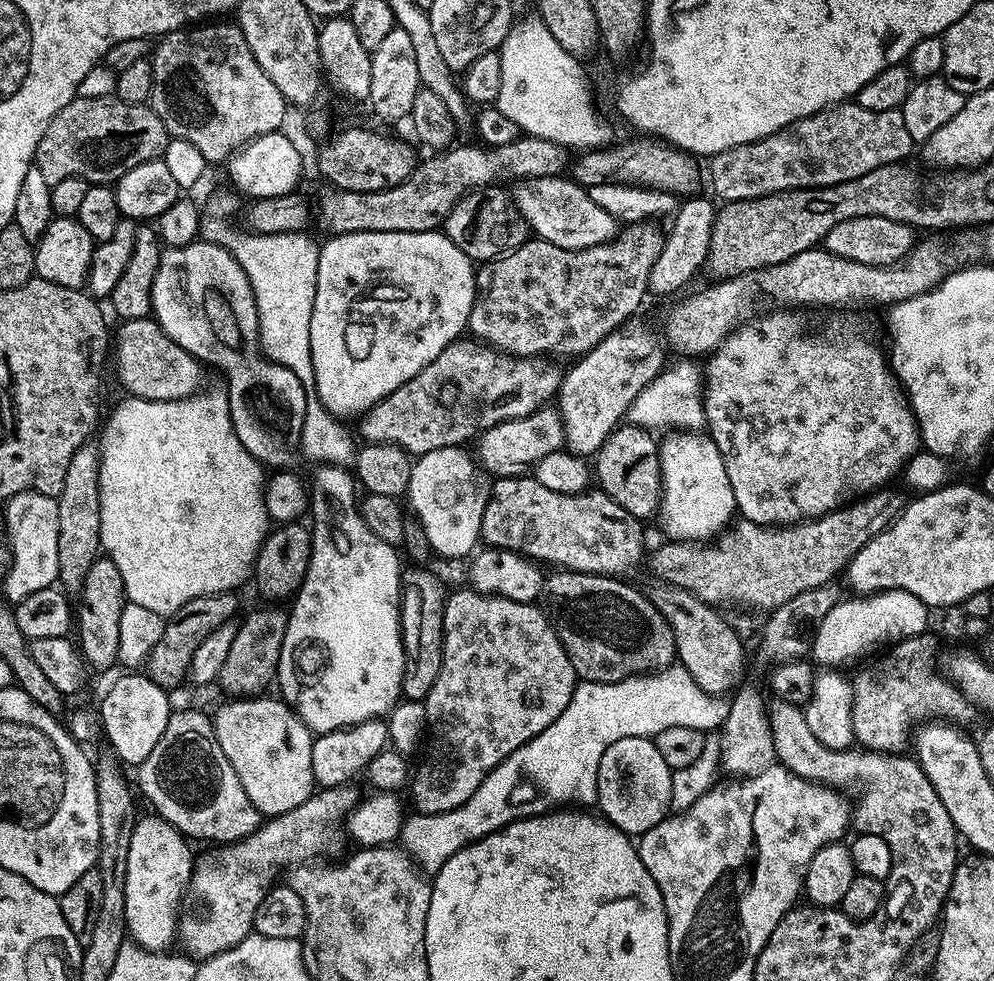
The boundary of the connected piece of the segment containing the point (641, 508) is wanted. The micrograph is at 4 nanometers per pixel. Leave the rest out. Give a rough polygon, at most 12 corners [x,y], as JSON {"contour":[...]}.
{"contour":[[621,423],[594,454],[599,491],[631,516],[656,508],[657,443]]}

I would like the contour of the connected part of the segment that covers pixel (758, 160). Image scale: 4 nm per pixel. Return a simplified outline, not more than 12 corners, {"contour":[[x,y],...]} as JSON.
{"contour":[[823,108],[711,157],[724,202],[907,161],[899,108]]}

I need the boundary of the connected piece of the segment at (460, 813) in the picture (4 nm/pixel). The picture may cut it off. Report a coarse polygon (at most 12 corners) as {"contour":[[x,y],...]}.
{"contour":[[679,662],[577,683],[566,710],[466,802],[412,814],[399,843],[434,874],[533,815],[595,805],[611,744],[711,733],[719,700]]}

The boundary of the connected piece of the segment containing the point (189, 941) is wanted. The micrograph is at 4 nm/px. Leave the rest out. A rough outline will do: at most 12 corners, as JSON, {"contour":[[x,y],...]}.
{"contour":[[355,787],[317,791],[197,855],[178,940],[203,962],[250,935],[283,868],[330,851]]}

